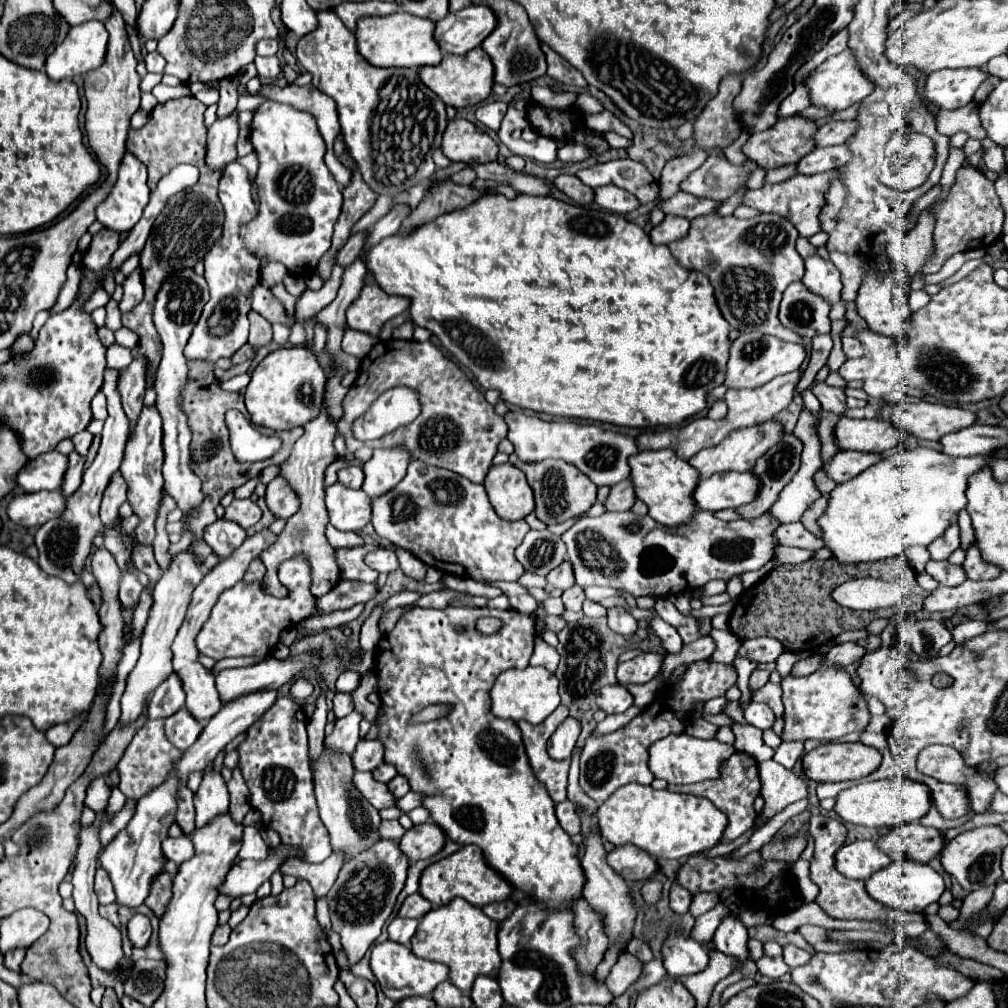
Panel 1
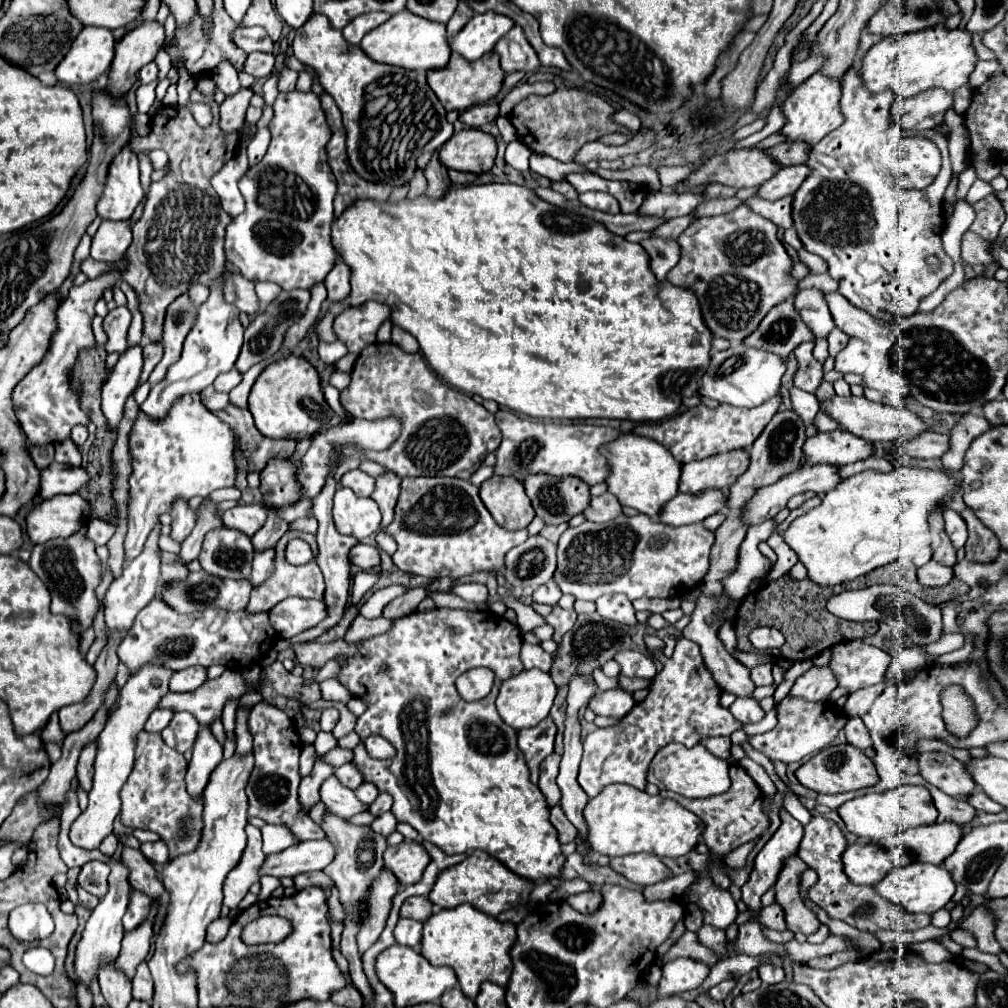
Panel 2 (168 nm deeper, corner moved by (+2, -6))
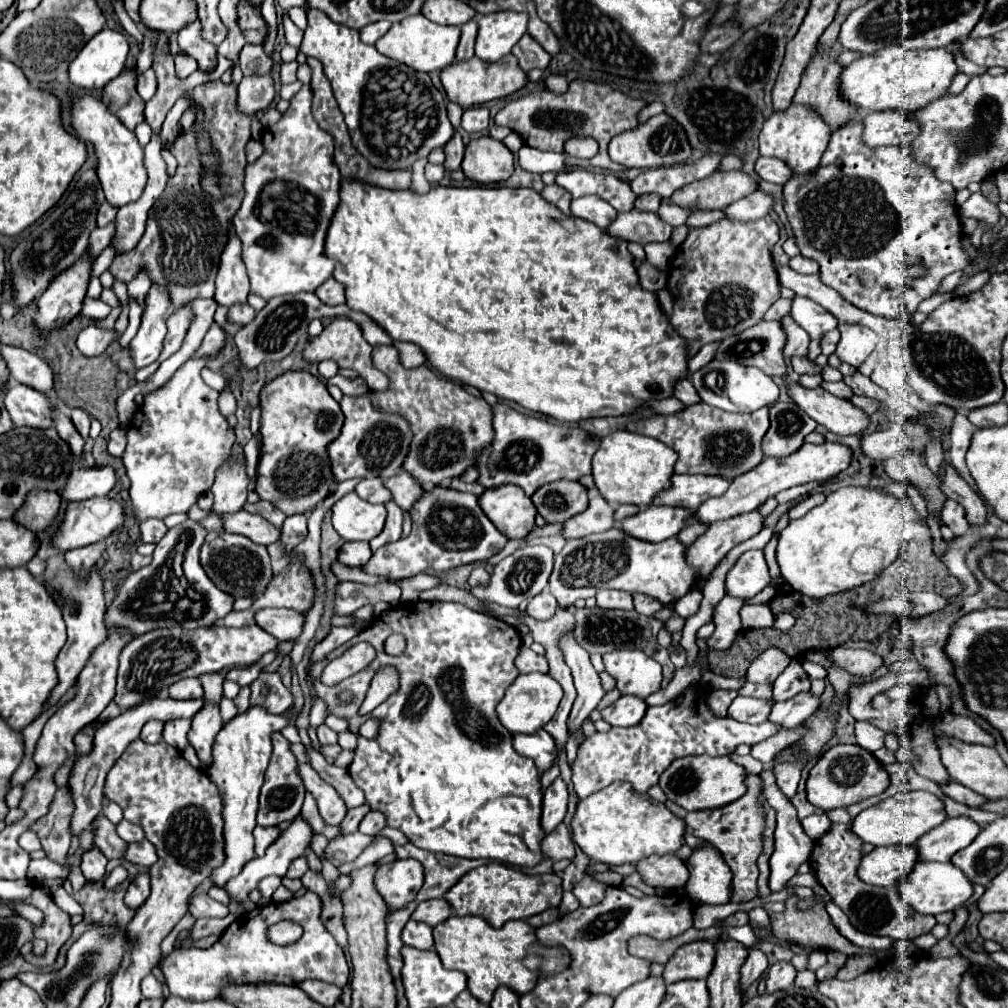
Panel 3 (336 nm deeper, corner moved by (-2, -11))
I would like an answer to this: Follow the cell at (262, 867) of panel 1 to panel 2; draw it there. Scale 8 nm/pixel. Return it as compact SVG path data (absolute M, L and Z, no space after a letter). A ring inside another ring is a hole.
M306 840L296 844L294 848L286 848L286 852L266 856L262 872L258 874L294 878L302 872L324 870L332 858L334 858L334 846L328 840Z

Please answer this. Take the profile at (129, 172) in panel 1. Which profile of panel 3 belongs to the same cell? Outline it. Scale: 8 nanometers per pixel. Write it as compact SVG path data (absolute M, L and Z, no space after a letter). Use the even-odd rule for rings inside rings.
M72 93L72 111L70 111L70 123L76 135L84 143L92 143L96 153L96 175L102 183L106 199L122 207L126 203L136 201L146 185L146 169L144 169L144 149L140 147L136 135L126 129L114 113L96 97L92 95L74 95Z

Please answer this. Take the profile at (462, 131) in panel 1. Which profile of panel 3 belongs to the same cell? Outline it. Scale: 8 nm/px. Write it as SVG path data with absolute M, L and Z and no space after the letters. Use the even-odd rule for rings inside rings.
M480 137L468 143L462 171L476 183L500 183L514 173L514 155L502 141Z

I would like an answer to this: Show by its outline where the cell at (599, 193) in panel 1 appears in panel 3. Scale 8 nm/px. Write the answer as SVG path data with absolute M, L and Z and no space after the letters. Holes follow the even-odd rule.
M600 197L574 199L570 209L572 209L572 215L598 225L600 229L606 229L606 225L610 225L610 221L614 221L614 217L618 215L616 209L610 207L606 201L602 201Z

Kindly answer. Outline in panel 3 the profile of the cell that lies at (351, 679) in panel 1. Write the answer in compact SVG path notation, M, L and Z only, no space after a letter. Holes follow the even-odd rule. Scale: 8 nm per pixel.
M316 699L318 703L316 705L312 705L312 711L310 711L310 727L314 727L314 729L318 729L322 723L324 723L324 719L326 719L326 703L322 701L322 699Z

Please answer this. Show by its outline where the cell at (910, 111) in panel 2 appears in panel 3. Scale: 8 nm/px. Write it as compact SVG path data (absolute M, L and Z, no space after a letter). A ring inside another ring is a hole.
M866 113L862 143L866 147L886 147L886 145L904 145L920 133L920 125L912 119L906 119L902 113Z

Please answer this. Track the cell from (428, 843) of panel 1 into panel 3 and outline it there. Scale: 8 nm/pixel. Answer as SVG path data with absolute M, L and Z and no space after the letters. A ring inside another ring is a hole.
M396 859L376 871L374 887L388 905L388 913L408 905L424 883L422 865L412 859Z

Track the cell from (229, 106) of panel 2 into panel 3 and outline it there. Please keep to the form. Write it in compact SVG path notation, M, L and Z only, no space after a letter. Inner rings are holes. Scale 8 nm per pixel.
M270 73L244 77L238 85L238 109L248 115L258 113L260 109L268 109L274 97L274 79Z

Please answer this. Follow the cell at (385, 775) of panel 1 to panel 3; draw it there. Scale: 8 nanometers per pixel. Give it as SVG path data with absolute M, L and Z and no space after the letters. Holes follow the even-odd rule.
M360 805L360 807L356 807L356 809L348 809L348 813L346 813L344 821L340 823L340 831L338 831L338 835L354 833L354 831L358 829L358 825L360 825L362 817L364 817L368 811L370 811L370 807L368 807L368 805Z

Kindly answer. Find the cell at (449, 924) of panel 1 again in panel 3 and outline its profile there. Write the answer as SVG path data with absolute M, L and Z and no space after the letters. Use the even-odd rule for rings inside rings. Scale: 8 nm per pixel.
M452 915L434 927L434 939L442 965L466 973L470 993L486 1005L492 1001L492 995L500 985L522 995L534 989L540 975L554 975L570 965L570 953L566 953L562 945L542 945L536 937L536 929L526 921L508 921L502 929L494 929L482 917Z

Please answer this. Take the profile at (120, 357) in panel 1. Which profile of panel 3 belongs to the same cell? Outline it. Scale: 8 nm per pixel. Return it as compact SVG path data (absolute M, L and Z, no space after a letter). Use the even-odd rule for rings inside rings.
M88 325L84 331L80 331L76 339L76 347L84 357L98 357L106 351L112 339L116 339L116 331L104 331L94 325Z

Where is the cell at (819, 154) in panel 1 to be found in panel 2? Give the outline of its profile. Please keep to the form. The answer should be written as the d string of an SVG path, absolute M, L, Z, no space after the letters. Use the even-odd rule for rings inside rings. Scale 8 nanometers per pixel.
M806 164L780 168L774 178L770 178L768 182L764 182L760 186L758 196L768 198L768 200L778 200L778 198L784 198L788 194L794 194L802 186L802 182L806 180L808 174L810 174L810 168Z

